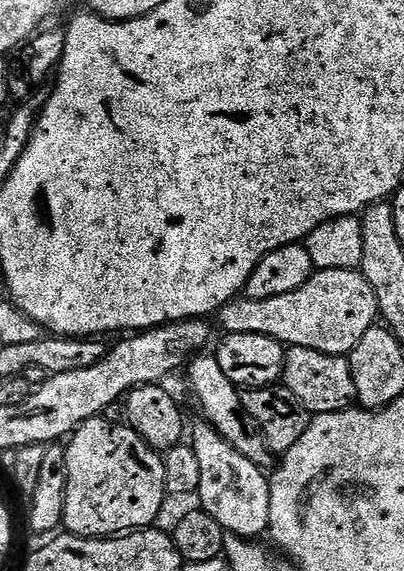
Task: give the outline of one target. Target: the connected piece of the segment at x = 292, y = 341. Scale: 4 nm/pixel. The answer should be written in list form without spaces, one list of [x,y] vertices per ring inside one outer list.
[[[314,270],[312,277],[295,293],[283,293],[283,297],[247,299],[238,297],[223,305],[216,312],[215,320],[222,332],[259,333],[285,344],[286,348],[315,349],[328,355],[348,356],[359,345],[363,333],[378,322],[379,312],[375,289],[367,285],[360,270]]]

